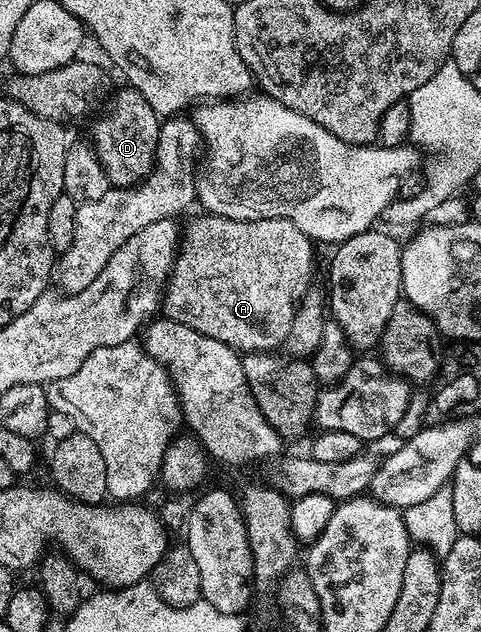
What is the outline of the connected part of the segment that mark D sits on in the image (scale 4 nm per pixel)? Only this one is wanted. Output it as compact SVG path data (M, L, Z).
M132 86L125 89L113 100L113 109L105 112L93 124L91 143L97 151L99 162L115 188L131 188L141 183L153 170L157 159L157 139L161 120L154 110Z

